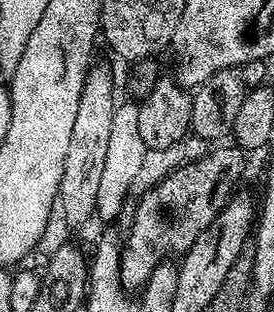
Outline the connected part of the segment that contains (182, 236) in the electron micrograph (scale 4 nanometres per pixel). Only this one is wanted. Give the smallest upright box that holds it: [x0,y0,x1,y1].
[121,146,247,294]

